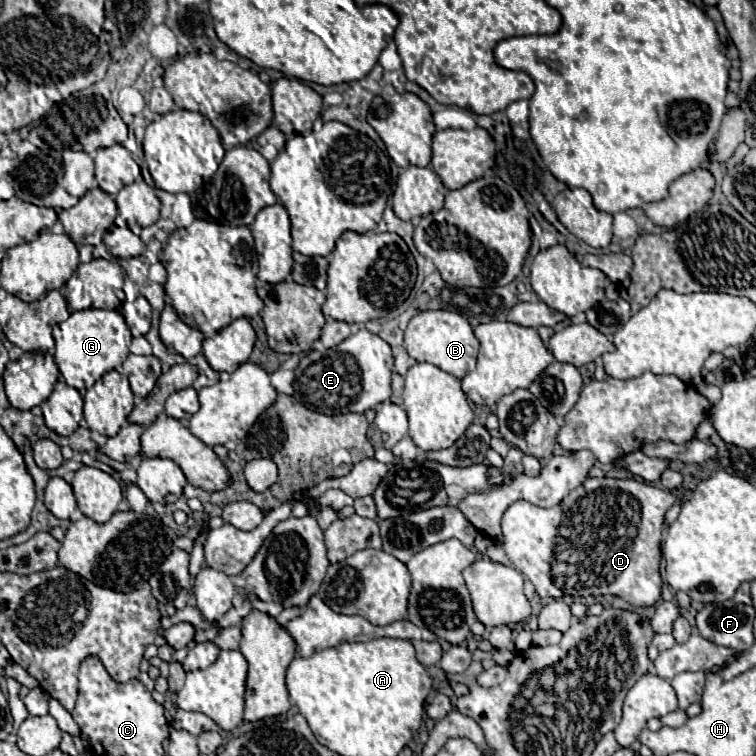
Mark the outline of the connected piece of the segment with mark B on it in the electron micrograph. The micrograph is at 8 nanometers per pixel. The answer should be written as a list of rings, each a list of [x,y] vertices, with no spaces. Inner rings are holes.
[[[450,311],[418,313],[416,317],[410,319],[410,323],[406,327],[404,347],[412,359],[432,363],[458,379],[462,379],[466,373],[470,373],[476,367],[478,339],[474,337],[470,323],[460,313],[450,313]]]

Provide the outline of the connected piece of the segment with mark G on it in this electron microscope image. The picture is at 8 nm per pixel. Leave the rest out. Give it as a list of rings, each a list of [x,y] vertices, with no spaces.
[[[84,309],[72,313],[66,321],[52,328],[55,341],[54,361],[61,375],[70,387],[76,387],[84,393],[98,377],[108,373],[110,369],[120,369],[124,359],[128,357],[128,347],[132,341],[132,333],[118,311],[104,309]]]

